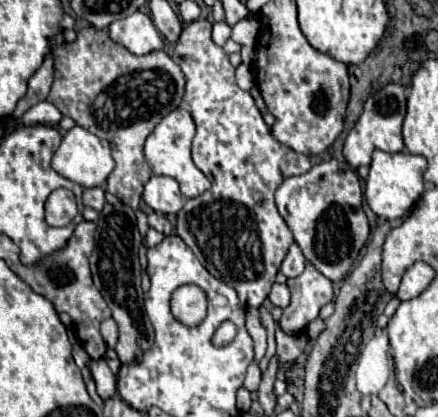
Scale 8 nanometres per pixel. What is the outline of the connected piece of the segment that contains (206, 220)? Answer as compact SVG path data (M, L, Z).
M208 20L186 24L172 56L184 72L184 102L196 124L192 160L212 174L212 188L186 200L178 212L176 232L214 278L238 292L242 306L258 308L268 298L286 250L294 242L276 210L274 192L288 176L304 174L312 164L306 154L282 146L272 136L250 92L236 84L228 54L212 42L210 34Z

